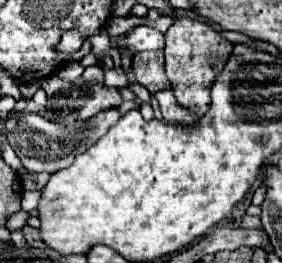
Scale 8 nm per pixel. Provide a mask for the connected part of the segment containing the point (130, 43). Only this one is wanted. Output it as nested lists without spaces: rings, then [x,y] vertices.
[[[138,25],[128,33],[126,39],[120,41],[120,47],[128,49],[130,53],[140,53],[140,51],[154,51],[164,47],[164,33],[150,25]]]

